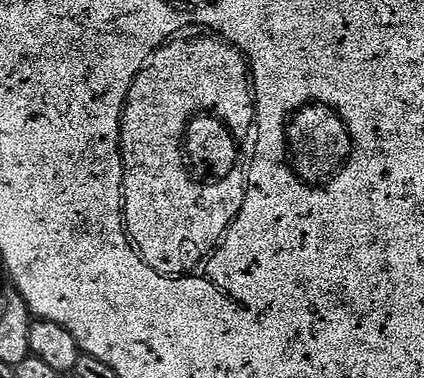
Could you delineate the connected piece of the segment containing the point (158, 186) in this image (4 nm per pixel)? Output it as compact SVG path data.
M212 34L204 35L208 36L196 36L193 40L173 38L161 46L148 59L148 65L138 74L138 78L134 78L134 82L130 86L128 100L124 104L124 116L120 119L120 152L124 155L124 225L128 227L128 237L136 245L136 251L140 256L148 256L148 260L152 260L152 264L156 264L156 268L164 268L168 272L181 272L183 268L192 268L192 264L196 264L196 260L200 260L200 256L204 256L204 252L208 252L208 248L212 248L212 240L216 240L216 236L220 236L220 232L224 232L224 224L228 224L228 220L232 220L232 212L236 212L236 208L242 208L246 191L241 177L239 180L236 174L210 182L212 184L199 184L198 181L192 180L191 174L188 173L190 168L186 163L185 153L185 132L188 124L195 116L211 114L224 121L237 138L243 138L247 132L249 135L256 126L256 89L252 86L252 66L248 62L248 57L225 39L217 38Z

